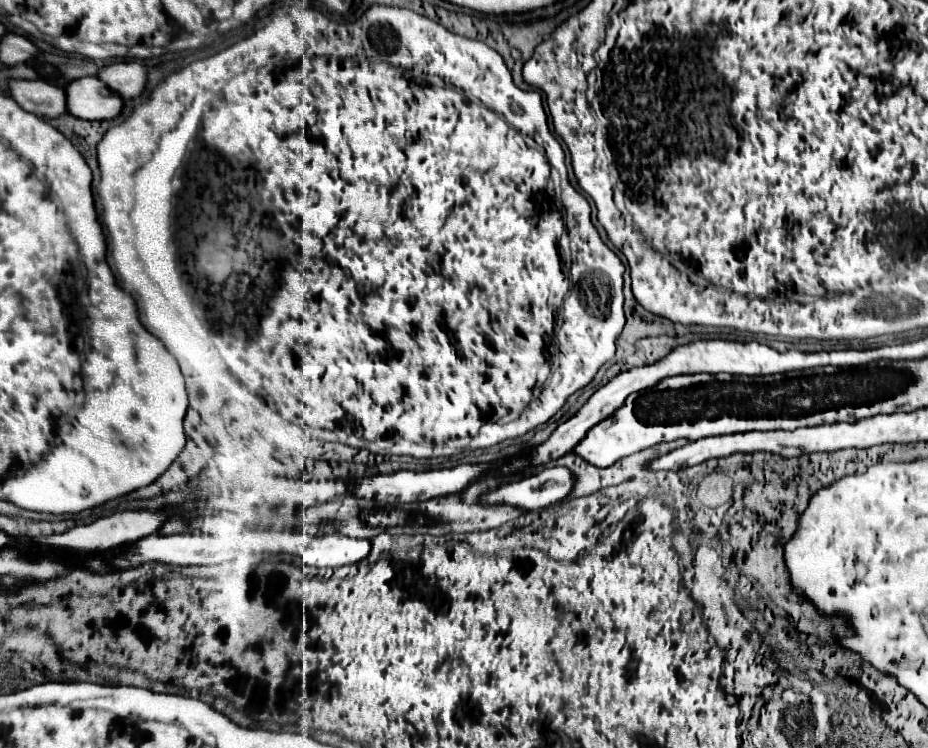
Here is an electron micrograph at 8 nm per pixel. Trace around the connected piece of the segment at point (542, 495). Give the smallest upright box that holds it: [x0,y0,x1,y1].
[483,467,573,509]

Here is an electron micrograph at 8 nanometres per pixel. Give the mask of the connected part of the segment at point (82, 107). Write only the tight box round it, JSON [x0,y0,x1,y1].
[65,77,123,119]

